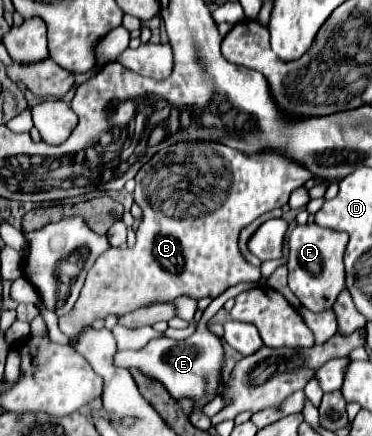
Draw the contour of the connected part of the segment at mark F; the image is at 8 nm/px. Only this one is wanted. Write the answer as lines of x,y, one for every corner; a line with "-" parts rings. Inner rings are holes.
318,223
296,225
288,239
288,285
292,293
300,299
300,303
310,309
312,313
320,313
332,309
334,301
342,293
344,279
344,251
348,245
348,235
320,227

